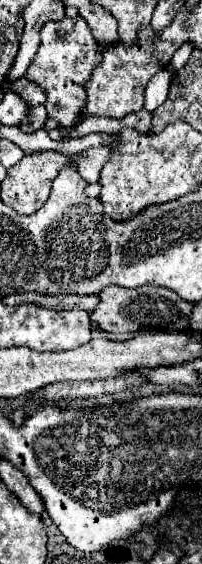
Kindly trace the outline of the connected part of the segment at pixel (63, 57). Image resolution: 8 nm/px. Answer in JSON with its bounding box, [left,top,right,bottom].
[25,18,101,128]

